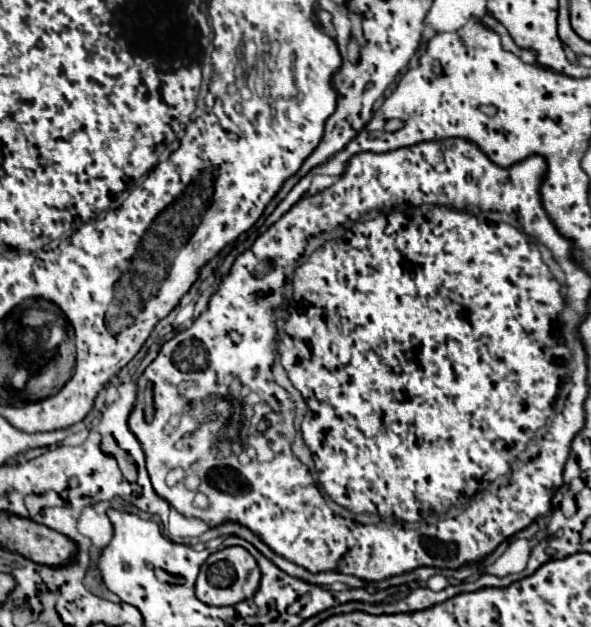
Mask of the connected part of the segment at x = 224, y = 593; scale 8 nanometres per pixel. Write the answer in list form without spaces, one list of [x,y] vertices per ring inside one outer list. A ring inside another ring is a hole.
[[[232,546],[210,554],[210,558],[202,564],[196,580],[196,596],[210,606],[234,606],[242,600],[250,600],[256,594],[258,586],[260,586],[260,568],[256,560],[244,548]]]

